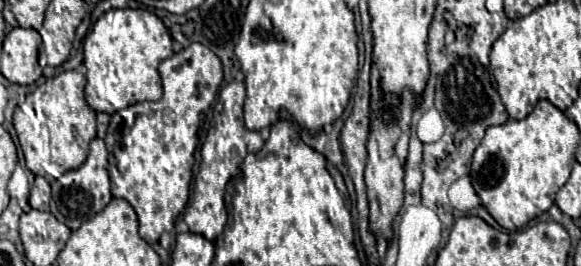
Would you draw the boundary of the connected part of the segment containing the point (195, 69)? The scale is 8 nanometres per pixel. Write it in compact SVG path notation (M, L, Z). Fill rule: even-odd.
M191 43L189 47L181 49L173 57L165 59L159 67L159 73L163 79L163 97L159 101L135 103L135 105L129 105L127 109L113 113L107 129L107 137L105 137L107 149L115 159L115 167L109 167L111 191L115 197L123 197L133 205L139 217L139 235L151 245L159 241L163 231L173 229L175 219L181 215L181 211L189 201L195 151L199 145L199 137L197 137L199 121L201 121L201 115L215 101L215 95L223 81L223 65L221 65L221 59L209 47L201 43Z

